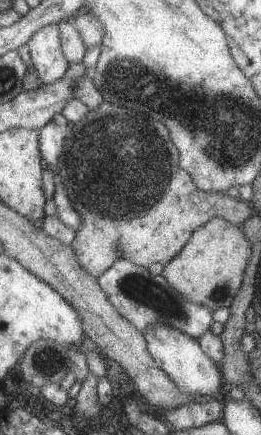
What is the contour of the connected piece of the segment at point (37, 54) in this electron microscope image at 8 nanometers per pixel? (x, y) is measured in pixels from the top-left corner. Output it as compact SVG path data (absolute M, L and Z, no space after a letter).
M49 24L35 31L35 36L29 41L34 64L34 71L47 86L63 77L69 64L62 53L61 34L57 24Z

